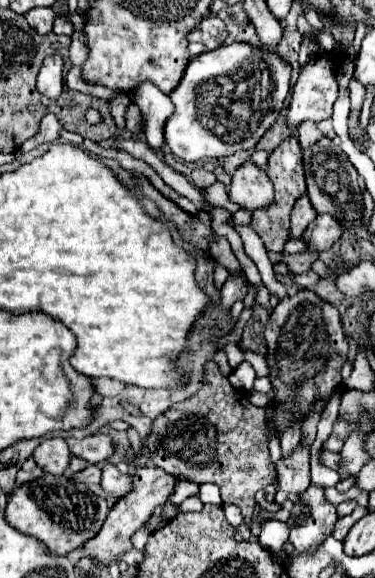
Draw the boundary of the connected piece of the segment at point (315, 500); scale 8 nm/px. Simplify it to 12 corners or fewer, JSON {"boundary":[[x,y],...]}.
{"boundary":[[311,483],[287,521],[289,541],[311,551],[333,531],[337,511]]}

